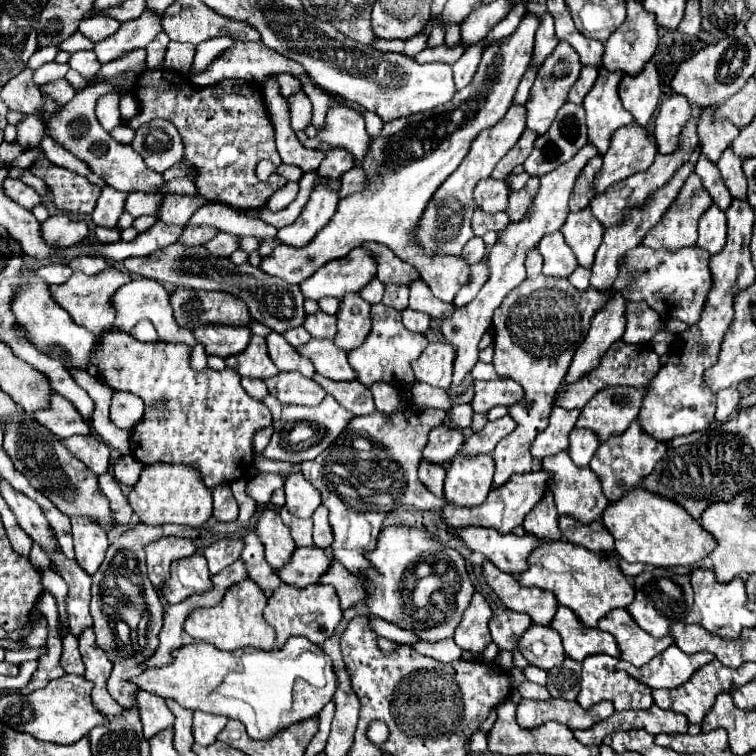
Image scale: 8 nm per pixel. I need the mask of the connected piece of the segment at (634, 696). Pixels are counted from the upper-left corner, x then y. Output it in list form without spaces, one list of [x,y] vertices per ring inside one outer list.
[[[593,654],[587,656],[583,660],[583,674],[581,674],[581,692],[577,696],[577,702],[581,708],[591,708],[593,704],[599,704],[601,700],[609,700],[613,702],[615,710],[645,710],[653,706],[653,696],[651,696],[651,688],[643,686],[641,682],[635,682],[635,678],[631,678],[629,674],[623,674],[619,670],[615,670],[615,664],[619,660],[607,654]]]

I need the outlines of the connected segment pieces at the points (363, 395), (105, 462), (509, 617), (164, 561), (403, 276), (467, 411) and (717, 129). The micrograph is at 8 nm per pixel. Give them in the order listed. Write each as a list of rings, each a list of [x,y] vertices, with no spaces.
[[[319,374],[313,376],[313,380],[329,394],[333,396],[345,410],[353,412],[355,416],[367,416],[375,412],[375,404],[373,404],[373,396],[371,390],[367,386],[363,386],[361,382],[337,382],[337,380],[327,380]]]
[[[71,436],[63,442],[85,466],[89,466],[97,476],[109,470],[109,448],[97,436]]]
[[[503,610],[489,622],[491,638],[501,650],[515,650],[519,634],[523,634],[523,630],[527,630],[529,626],[531,618],[527,618],[527,614],[519,614],[513,610]]]
[[[165,536],[161,542],[153,542],[145,548],[147,552],[147,568],[149,568],[149,580],[159,588],[163,580],[169,574],[169,564],[173,560],[179,560],[183,556],[191,556],[197,552],[195,544],[185,538],[175,538],[175,536]]]
[[[369,242],[367,246],[371,246],[371,250],[383,250],[383,254],[379,256],[379,274],[377,278],[383,282],[383,284],[411,284],[415,280],[421,278],[419,270],[413,268],[409,262],[403,262],[399,260],[391,250],[387,250],[387,246],[383,244],[373,244]]]
[[[459,404],[459,406],[453,406],[451,408],[451,414],[449,414],[449,422],[457,428],[467,428],[473,420],[473,408],[471,404]]]
[[[701,110],[699,122],[699,140],[701,154],[711,162],[717,162],[719,156],[731,146],[731,142],[739,136],[739,128],[731,126],[731,122],[719,122],[713,118],[713,110]]]

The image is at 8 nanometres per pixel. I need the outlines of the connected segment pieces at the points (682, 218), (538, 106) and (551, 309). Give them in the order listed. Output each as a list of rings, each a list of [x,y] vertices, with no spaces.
[[[693,172],[687,182],[683,184],[683,188],[679,190],[677,198],[673,200],[673,204],[667,208],[667,212],[663,214],[661,222],[655,224],[645,238],[641,240],[641,244],[649,246],[649,248],[665,248],[665,250],[679,250],[679,248],[687,248],[687,246],[695,246],[695,238],[697,238],[697,220],[699,216],[711,206],[711,196],[707,194],[707,190],[703,190],[699,176]]]
[[[559,42],[557,48],[553,50],[551,58],[547,58],[547,62],[543,64],[543,70],[537,72],[537,78],[535,78],[535,84],[531,88],[531,94],[529,94],[529,100],[525,104],[525,110],[527,110],[527,130],[543,136],[551,122],[555,120],[555,114],[557,110],[567,102],[567,94],[571,90],[571,86],[575,84],[575,80],[579,78],[579,70],[581,70],[581,62],[579,62],[579,54],[575,52],[575,48],[571,48],[569,42]]]
[[[531,250],[525,262],[527,278],[521,286],[505,296],[505,300],[493,314],[493,366],[497,374],[519,382],[525,390],[523,400],[509,408],[509,414],[517,422],[517,428],[509,436],[502,438],[495,452],[492,452],[495,461],[493,484],[497,487],[505,484],[505,480],[513,474],[532,471],[531,442],[535,440],[535,434],[539,434],[547,426],[547,418],[553,410],[553,396],[557,394],[567,374],[567,366],[571,364],[579,342],[589,332],[591,318],[611,298],[611,292],[597,292],[595,288],[577,290],[565,278],[545,276],[541,272],[541,266],[541,254],[537,250]]]

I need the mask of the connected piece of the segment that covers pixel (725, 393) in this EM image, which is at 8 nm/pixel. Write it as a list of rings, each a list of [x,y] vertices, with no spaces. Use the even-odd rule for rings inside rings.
[[[737,388],[719,390],[717,392],[717,414],[715,414],[715,420],[719,420],[719,422],[729,420],[729,416],[737,410],[739,400],[741,400],[741,396],[739,396]]]

